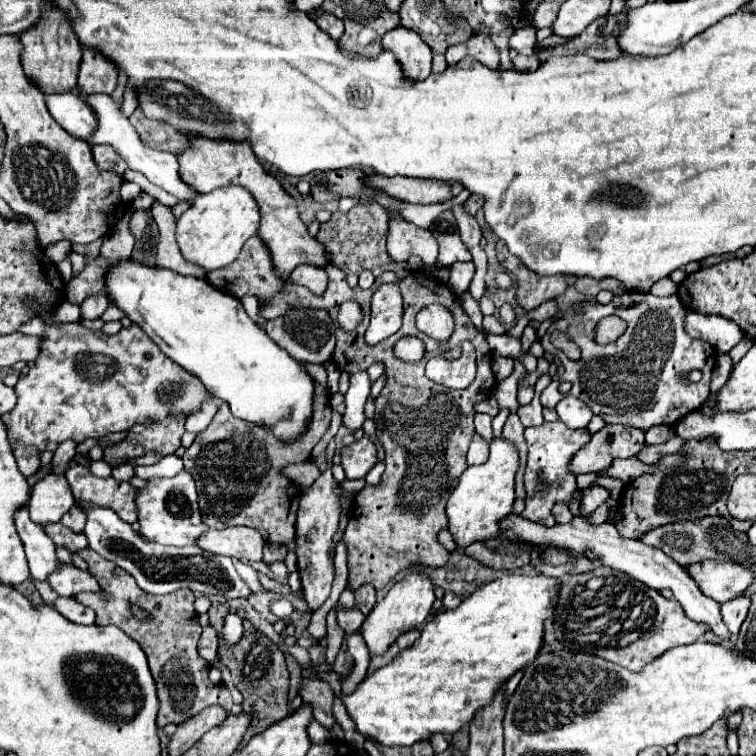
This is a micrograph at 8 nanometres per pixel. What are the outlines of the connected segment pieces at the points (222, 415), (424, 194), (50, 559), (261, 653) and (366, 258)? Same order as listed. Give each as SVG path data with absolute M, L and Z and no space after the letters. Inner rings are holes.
M315 383L313 415L307 423L307 429L293 443L279 441L269 429L251 425L243 419L235 419L231 409L227 409L227 403L221 403L211 425L201 435L197 435L193 445L183 453L185 469L197 483L203 521L211 529L249 525L259 529L267 543L289 545L295 539L301 491L289 477L283 475L283 467L309 461L311 449L327 431L329 421L329 393L319 383Z
M369 177L371 187L383 189L387 195L407 203L443 203L451 199L449 183L433 179L409 179L409 177Z
M27 507L19 509L15 515L15 525L17 533L25 545L31 577L37 581L47 581L47 577L59 569L59 559L55 551L55 543L45 535L43 527L35 525L29 519Z
M259 629L245 631L239 645L219 647L219 661L231 671L235 687L243 695L243 711L253 713L251 729L247 735L255 735L275 721L289 715L289 671L285 663L285 655L281 649Z
M379 203L355 205L347 213L339 213L339 211L333 213L333 217L321 225L321 229L317 233L317 241L325 245L329 263L335 263L347 275L351 275L351 273L359 275L363 269L371 269L371 273L375 277L379 277L383 271L395 271L403 277L405 267L393 263L385 251L387 225L389 225L389 215L385 213L385 209Z

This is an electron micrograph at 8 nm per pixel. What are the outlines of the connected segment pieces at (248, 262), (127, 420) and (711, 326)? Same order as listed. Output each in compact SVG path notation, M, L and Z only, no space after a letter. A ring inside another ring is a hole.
M259 235L251 237L243 245L239 257L231 265L215 269L215 271L209 271L207 281L211 285L215 285L223 293L229 293L229 295L233 293L237 299L243 299L245 295L253 295L259 301L263 301L263 303L259 303L261 307L265 307L265 301L275 297L275 293L279 293L279 289L283 289L283 285L285 285L285 279L277 275L277 271L273 267L273 261L271 261L271 253L269 253L267 245L263 245L263 239Z
M47 325L39 359L29 373L15 385L17 405L1 419L7 427L11 451L19 445L35 445L39 451L55 451L59 443L71 439L81 443L87 437L105 437L109 433L129 431L137 423L159 423L167 417L189 417L211 399L199 377L175 365L137 325L123 327L117 335L89 331L81 325Z
M693 311L687 313L685 329L691 337L711 343L721 353L727 353L745 337L731 319L723 319L719 315L699 315Z

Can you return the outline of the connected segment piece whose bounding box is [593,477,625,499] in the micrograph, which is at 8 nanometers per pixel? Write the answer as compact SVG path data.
M599 477L599 479L595 479L593 483L609 489L609 493L611 493L613 499L619 499L619 493L623 493L623 489L625 489L625 483L617 481L617 479L611 479L611 477Z

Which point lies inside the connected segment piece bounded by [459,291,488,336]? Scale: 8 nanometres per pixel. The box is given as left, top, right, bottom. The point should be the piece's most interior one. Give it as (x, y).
(471, 307)

